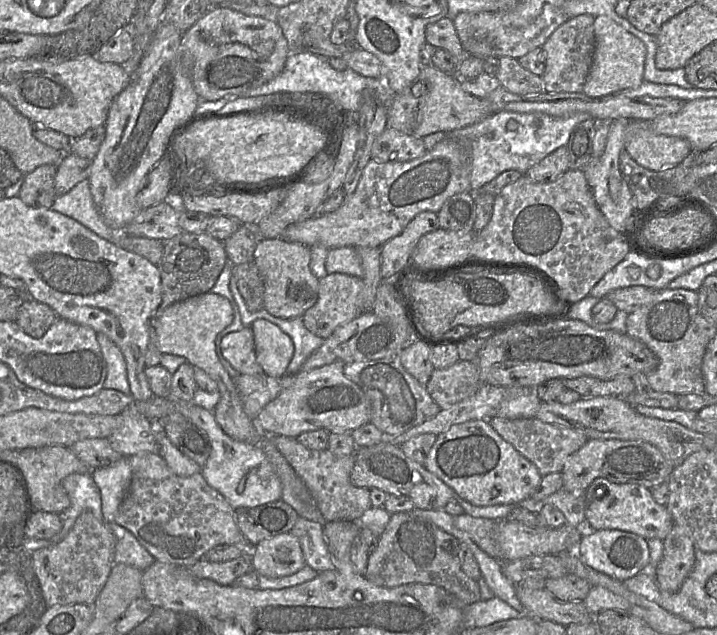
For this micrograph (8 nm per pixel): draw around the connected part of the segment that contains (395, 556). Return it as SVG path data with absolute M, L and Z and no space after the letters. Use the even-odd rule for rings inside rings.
M413 511L390 515L377 547L369 553L364 576L373 584L387 588L410 583L435 585L456 596L465 605L480 600L478 582L461 569L459 540Z

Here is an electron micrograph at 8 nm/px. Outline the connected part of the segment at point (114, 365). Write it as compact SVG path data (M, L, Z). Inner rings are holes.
M98 332L96 335L107 367L103 388L118 390L129 395L131 390L127 378L126 362L121 350L104 333Z

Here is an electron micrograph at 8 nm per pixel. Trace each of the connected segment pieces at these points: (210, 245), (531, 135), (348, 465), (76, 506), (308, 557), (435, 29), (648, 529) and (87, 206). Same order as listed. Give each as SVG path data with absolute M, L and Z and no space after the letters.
M182 232L172 239L162 242L164 252L157 265L161 275L162 301L149 320L150 341L145 356L146 367L160 365L161 361L162 353L157 348L156 318L159 318L168 306L176 302L211 291L228 261L224 242L215 239L207 232Z
M496 112L473 125L448 132L436 132L423 139L426 151L444 139L451 139L465 146L471 156L470 192L475 193L506 170L518 170L522 175L547 155L565 147L572 128L589 117L573 114L568 117L554 117L540 112L519 113Z
M261 435L260 440L271 442L286 458L310 490L316 506L327 521L359 522L363 513L373 506L369 489L355 486L351 482L350 476L355 464L354 454L336 456L327 449L312 450L293 437Z
M90 473L71 474L66 477L62 485L67 492L71 505L60 514L63 531L59 534L62 539L75 519L83 511L90 511L96 519L109 524L105 521L101 510L101 496L97 485L94 483Z
M298 516L290 531L300 542L306 564L318 572L333 568L323 528L317 522Z
M445 17L425 28L426 42L448 51L459 63L467 55L463 50L451 18Z
M596 478L586 490L586 526L593 530L621 530L641 536L663 540L675 525L665 506L658 504L650 489L633 483L616 484L605 478Z
M88 180L76 184L69 192L56 198L51 210L78 221L95 234L119 246L125 234L110 227L96 206Z

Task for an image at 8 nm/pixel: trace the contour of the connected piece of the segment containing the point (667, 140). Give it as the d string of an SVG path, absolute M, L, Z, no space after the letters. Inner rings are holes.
M629 121L626 124L625 149L639 165L654 171L668 169L681 163L691 152L688 140L654 133L645 123L646 121Z

